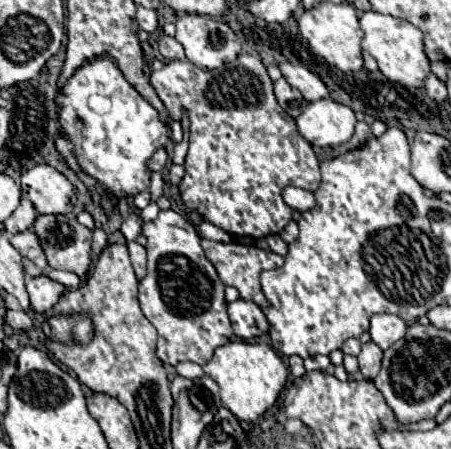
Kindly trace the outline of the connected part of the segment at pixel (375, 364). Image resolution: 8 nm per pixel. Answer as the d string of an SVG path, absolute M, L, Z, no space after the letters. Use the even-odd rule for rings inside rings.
M368 342L362 346L362 352L358 356L358 362L360 362L360 372L364 378L368 380L374 380L380 372L380 362L382 362L382 350L374 344L374 342Z

